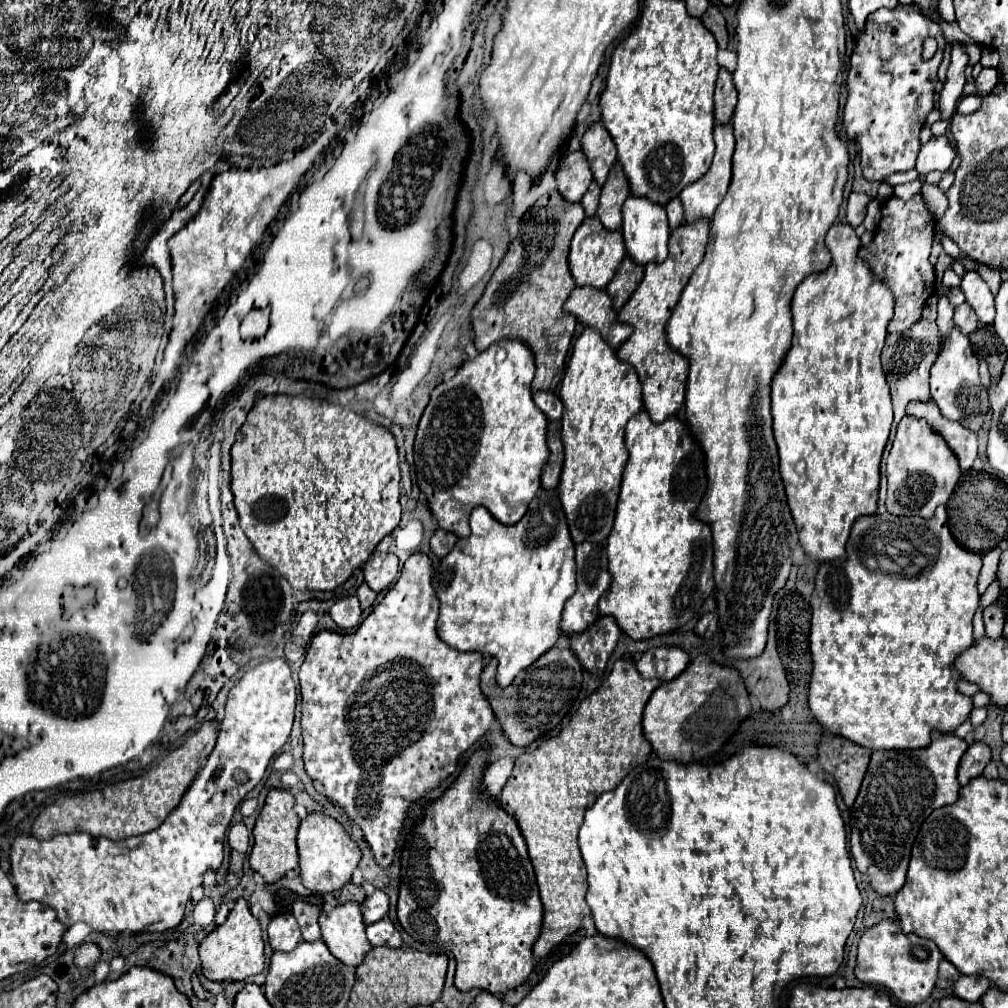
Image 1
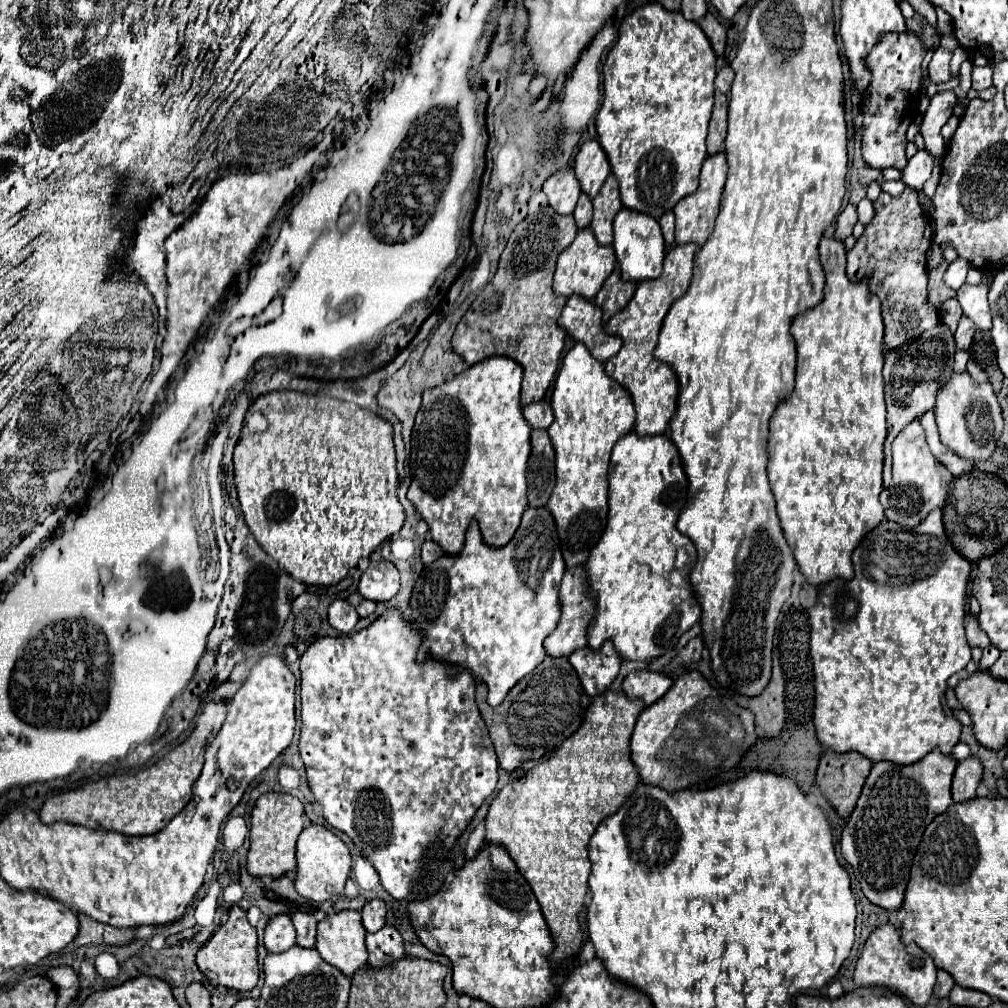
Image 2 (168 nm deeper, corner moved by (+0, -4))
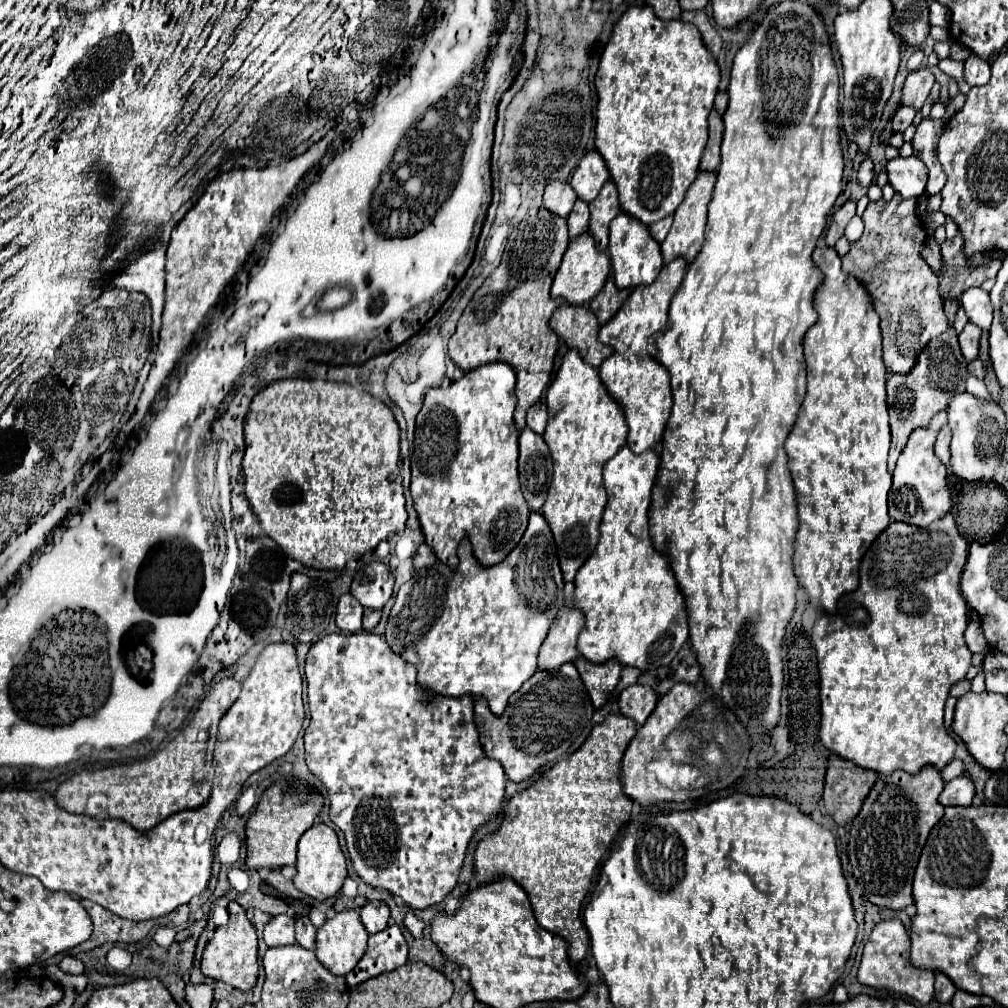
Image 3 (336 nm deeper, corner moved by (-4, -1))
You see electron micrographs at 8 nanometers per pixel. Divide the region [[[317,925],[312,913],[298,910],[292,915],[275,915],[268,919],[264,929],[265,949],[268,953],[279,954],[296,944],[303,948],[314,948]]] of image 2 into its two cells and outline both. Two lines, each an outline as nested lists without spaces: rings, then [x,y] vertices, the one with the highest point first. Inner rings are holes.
[[[298,910],[290,916],[296,931],[296,944],[303,948],[314,948],[318,925],[314,915]]]
[[[290,914],[271,917],[264,930],[263,941],[268,953],[279,954],[296,945],[296,931]]]

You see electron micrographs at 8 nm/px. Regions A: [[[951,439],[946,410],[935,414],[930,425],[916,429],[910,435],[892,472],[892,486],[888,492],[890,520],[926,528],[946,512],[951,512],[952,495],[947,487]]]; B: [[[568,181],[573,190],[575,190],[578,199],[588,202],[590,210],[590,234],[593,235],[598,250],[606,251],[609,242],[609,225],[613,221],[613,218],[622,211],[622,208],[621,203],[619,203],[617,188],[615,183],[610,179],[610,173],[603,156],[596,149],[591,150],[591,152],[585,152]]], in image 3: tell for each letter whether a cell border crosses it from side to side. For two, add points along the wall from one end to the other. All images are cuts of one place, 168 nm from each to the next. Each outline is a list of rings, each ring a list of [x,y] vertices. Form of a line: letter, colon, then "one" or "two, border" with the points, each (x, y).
A: two, border (947, 425), (944, 424), (938, 430), (933, 442), (935, 456), (946, 467)
B: two, border (609, 178), (601, 186), (596, 196), (588, 202)

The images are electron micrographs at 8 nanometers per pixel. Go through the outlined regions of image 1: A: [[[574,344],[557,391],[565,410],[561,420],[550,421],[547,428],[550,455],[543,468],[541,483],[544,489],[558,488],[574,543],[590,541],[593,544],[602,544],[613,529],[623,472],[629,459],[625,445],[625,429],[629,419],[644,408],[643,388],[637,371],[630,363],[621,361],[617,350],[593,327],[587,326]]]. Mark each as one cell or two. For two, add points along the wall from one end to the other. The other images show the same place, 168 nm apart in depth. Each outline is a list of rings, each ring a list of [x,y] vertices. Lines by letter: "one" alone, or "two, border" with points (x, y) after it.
A: two, border (560, 420), (563, 462), (558, 487)

